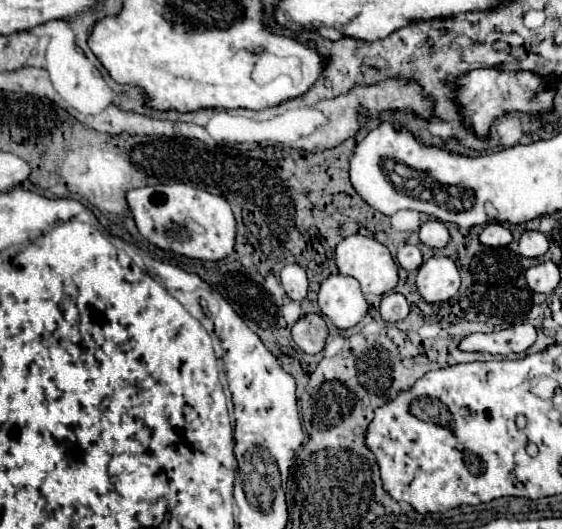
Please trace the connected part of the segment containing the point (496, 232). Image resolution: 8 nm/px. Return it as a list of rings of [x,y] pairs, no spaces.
[[[492,222],[492,224],[488,224],[488,226],[482,230],[480,242],[482,242],[484,246],[492,246],[492,248],[496,248],[496,246],[508,246],[508,244],[512,242],[512,232],[510,232],[506,226]]]

